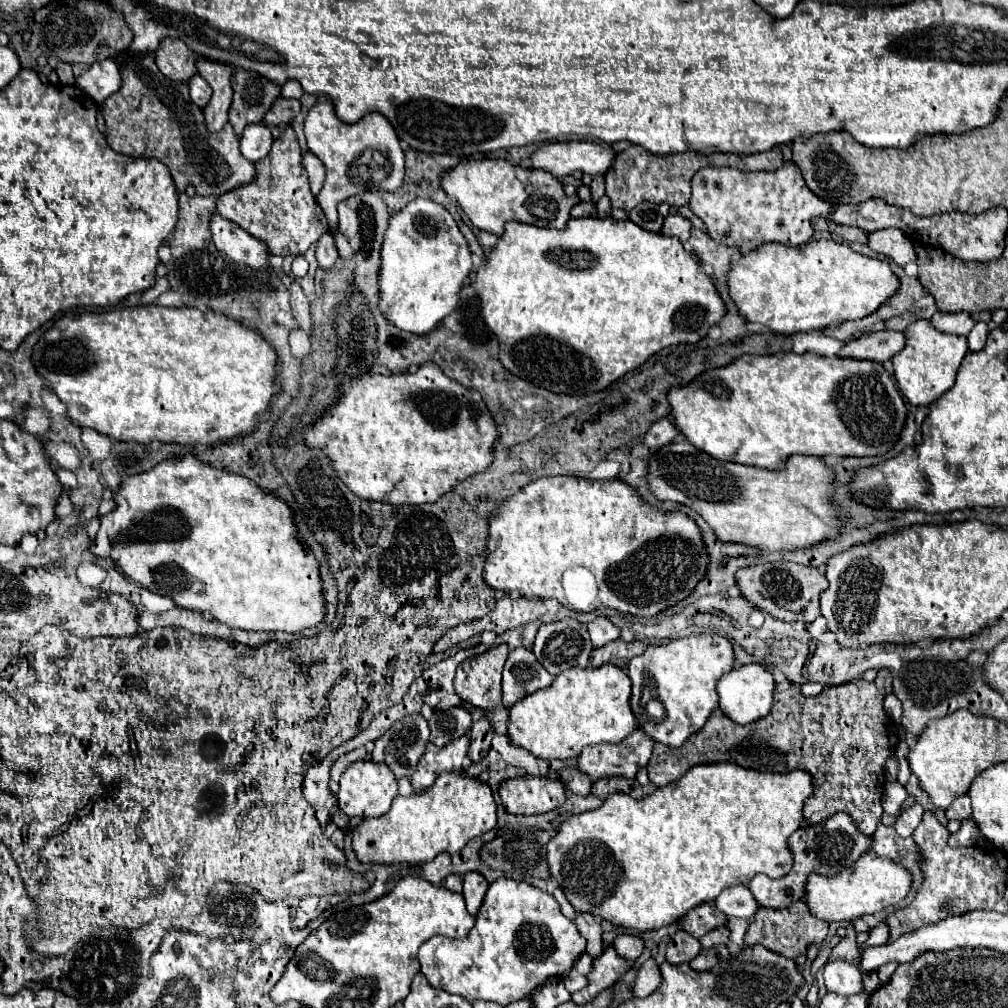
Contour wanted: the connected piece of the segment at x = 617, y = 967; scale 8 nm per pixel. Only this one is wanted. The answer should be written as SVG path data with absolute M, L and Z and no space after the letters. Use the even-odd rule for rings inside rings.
M606 946L602 950L602 954L592 960L592 970L586 976L588 986L584 990L580 990L580 992L574 992L572 1000L576 1004L590 1002L600 990L604 990L604 988L612 986L614 982L618 982L632 968L634 968L632 960L626 960L626 958L618 956L614 946Z

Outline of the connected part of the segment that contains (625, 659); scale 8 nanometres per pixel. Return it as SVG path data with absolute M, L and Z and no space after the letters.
M618 638L618 640L614 640L614 642L608 642L608 644L602 646L602 648L592 650L592 654L590 654L590 664L592 664L594 668L598 668L598 666L610 662L610 664L616 664L616 666L620 666L620 668L626 668L632 656L634 656L634 654L632 654L630 646L628 646L624 640Z

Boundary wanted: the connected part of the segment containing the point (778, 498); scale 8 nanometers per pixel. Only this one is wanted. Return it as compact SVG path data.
M678 438L676 442L666 444L650 454L646 482L658 500L678 502L698 512L722 542L740 542L768 552L800 550L834 538L840 530L840 522L834 518L834 508L828 500L832 492L830 468L814 456L788 456L788 464L782 470L764 470L734 462L720 462L698 452L692 444L684 442L684 438Z

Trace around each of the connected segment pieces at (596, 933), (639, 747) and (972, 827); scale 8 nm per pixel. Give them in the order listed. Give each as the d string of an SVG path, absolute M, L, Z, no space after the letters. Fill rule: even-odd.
M578 912L576 918L574 918L574 924L578 926L578 932L582 938L586 938L588 946L586 946L586 952L590 956L596 956L600 954L602 950L602 928L598 922L594 922L592 914L588 912Z
M636 730L636 734L616 746L588 746L588 750L582 750L578 758L578 768L592 782L606 776L634 778L636 772L648 764L652 744L652 738L642 730Z
M966 820L966 822L962 822L962 826L960 826L960 830L956 834L950 834L948 846L950 848L970 846L976 838L980 838L980 834L976 834L976 824L972 820Z

